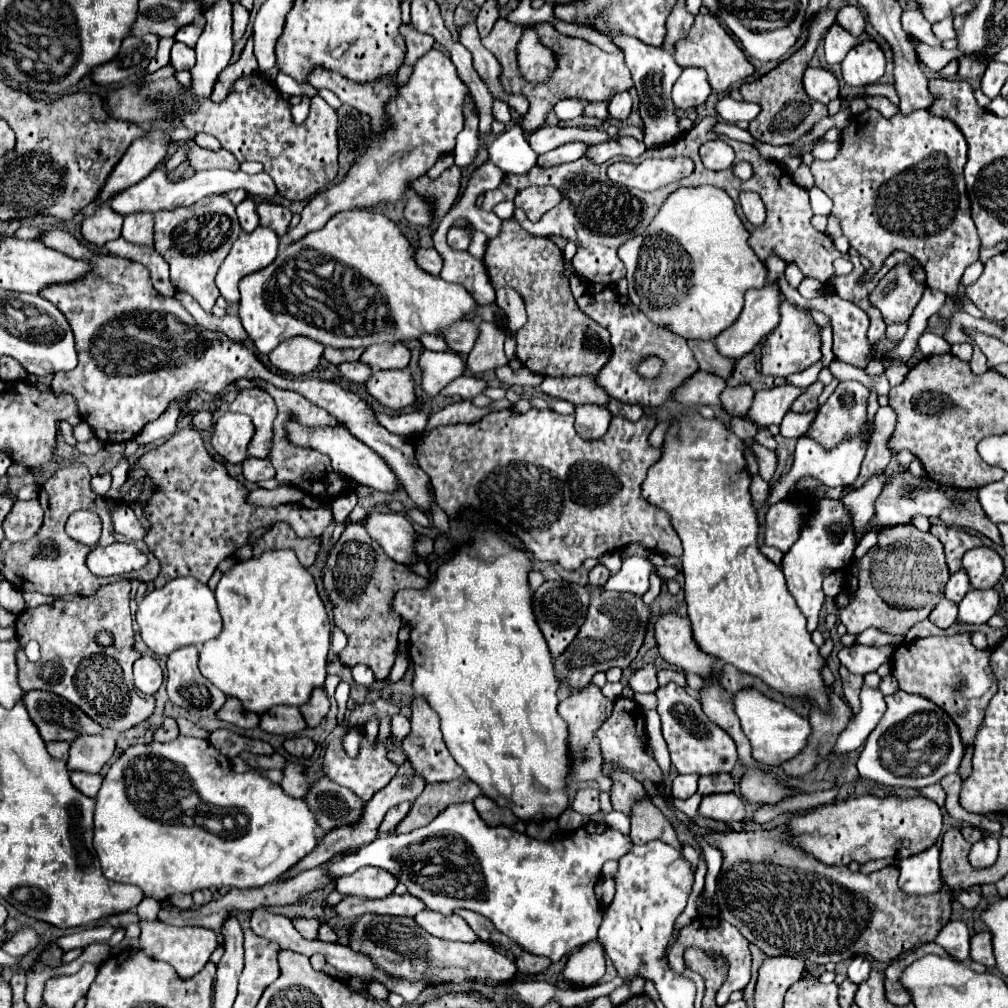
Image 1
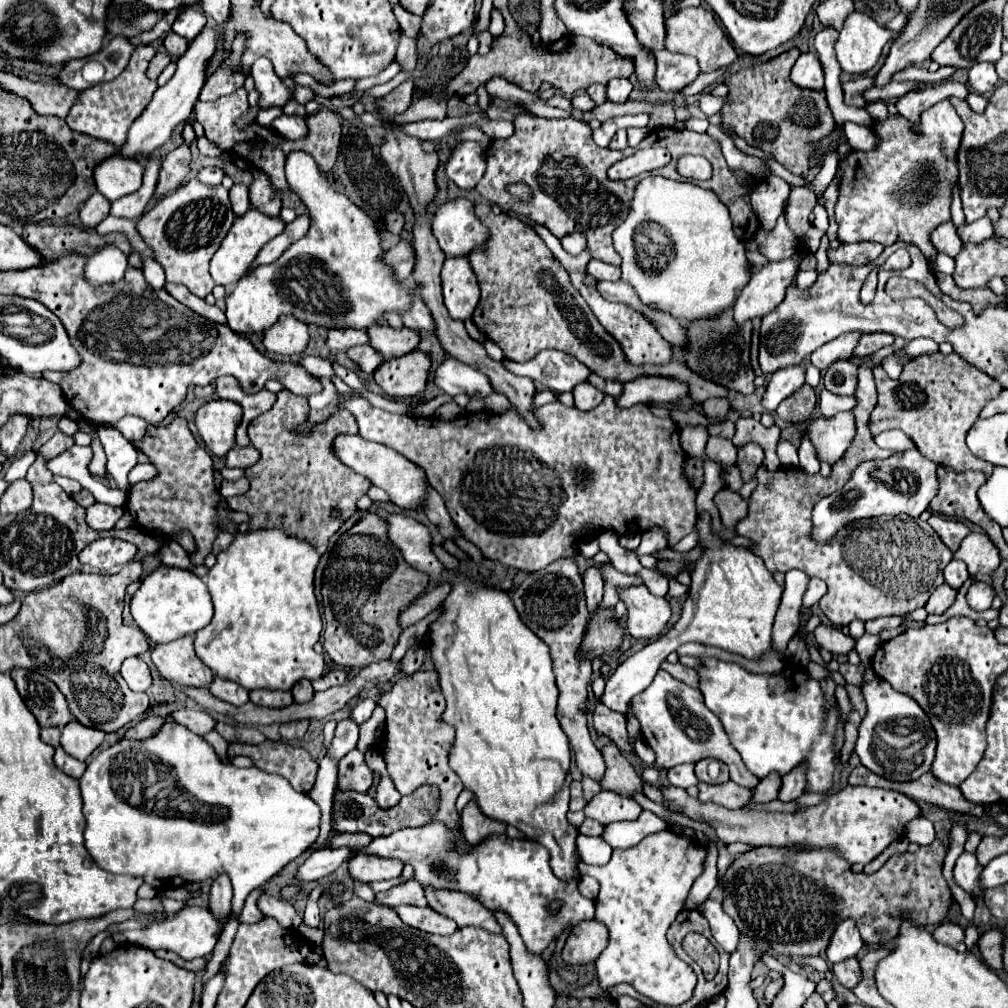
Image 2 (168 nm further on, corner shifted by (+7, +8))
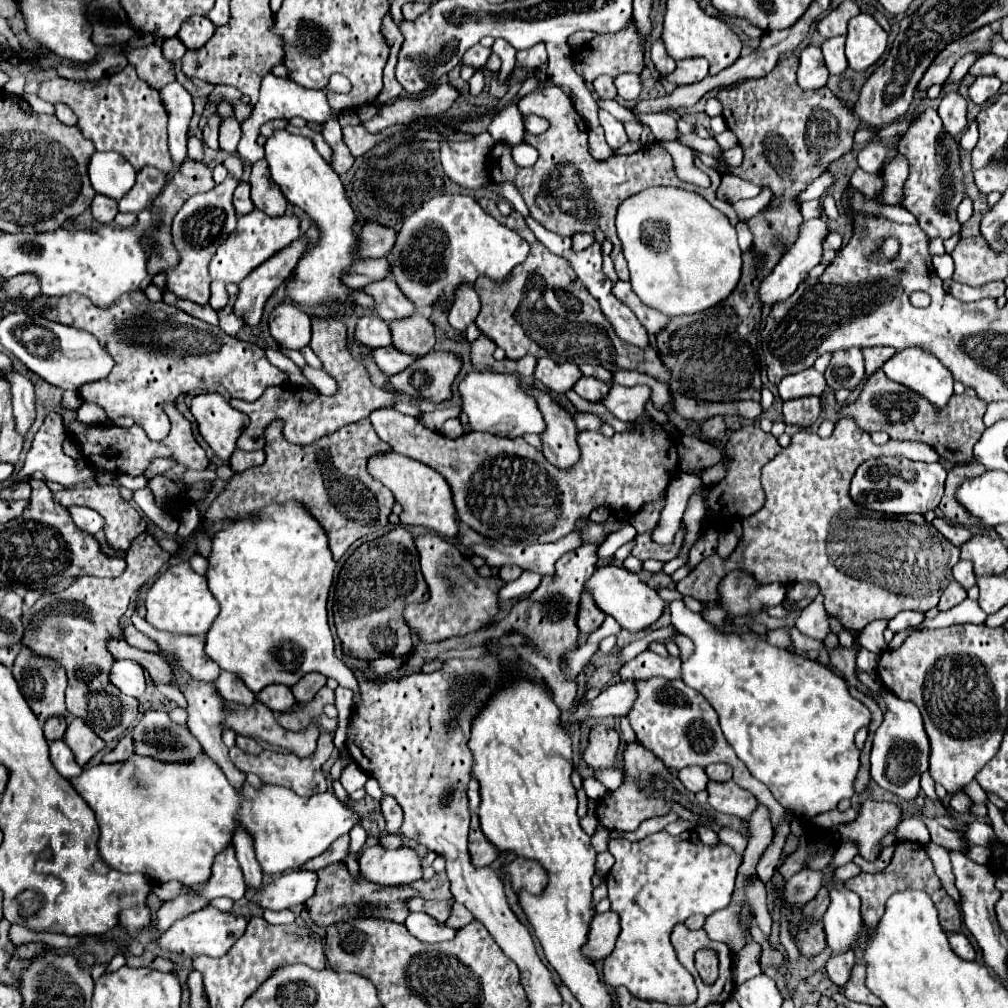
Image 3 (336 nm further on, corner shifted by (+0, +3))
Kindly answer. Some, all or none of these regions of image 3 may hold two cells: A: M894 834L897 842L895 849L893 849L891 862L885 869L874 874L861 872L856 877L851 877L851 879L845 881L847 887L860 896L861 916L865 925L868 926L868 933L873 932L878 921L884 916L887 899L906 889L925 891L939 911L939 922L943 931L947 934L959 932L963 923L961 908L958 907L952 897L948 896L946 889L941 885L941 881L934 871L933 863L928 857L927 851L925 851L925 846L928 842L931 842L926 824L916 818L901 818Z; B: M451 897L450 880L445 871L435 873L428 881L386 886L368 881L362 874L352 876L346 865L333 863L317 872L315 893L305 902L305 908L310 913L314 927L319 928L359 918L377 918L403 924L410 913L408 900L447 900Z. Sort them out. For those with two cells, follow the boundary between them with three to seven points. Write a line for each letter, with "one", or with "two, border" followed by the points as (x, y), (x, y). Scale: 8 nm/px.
A: two, border (897, 842), (912, 840), (920, 842), (924, 846)
B: one

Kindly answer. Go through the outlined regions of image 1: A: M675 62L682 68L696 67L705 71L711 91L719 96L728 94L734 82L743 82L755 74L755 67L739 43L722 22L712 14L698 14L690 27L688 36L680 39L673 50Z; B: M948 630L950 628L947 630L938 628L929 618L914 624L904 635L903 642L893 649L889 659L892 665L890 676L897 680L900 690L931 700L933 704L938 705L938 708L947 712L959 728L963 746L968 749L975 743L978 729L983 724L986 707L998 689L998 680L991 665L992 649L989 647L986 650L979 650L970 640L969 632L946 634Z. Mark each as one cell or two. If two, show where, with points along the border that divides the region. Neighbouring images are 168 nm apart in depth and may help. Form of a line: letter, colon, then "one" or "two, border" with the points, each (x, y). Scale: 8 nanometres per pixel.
A: one
B: two, border (954, 634), (930, 634), (912, 641), (903, 641)

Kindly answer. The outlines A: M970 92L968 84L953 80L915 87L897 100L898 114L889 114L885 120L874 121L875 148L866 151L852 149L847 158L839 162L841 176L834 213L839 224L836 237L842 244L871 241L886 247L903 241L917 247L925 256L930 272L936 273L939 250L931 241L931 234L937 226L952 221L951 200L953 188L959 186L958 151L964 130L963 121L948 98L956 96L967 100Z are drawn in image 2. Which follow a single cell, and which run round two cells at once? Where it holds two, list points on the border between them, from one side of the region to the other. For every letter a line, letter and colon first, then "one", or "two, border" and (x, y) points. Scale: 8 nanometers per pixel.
A: two, border (947, 99), (941, 99), (924, 109), (916, 121), (910, 121), (898, 114)

